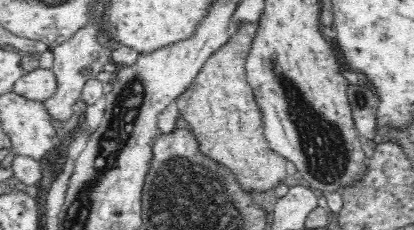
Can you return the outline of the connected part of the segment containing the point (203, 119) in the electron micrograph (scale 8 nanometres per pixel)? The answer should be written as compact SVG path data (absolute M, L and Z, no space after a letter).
M243 24L239 27L235 39L221 46L212 58L203 66L201 73L189 85L186 92L176 101L179 118L185 120L185 129L196 141L196 149L215 164L225 166L235 176L235 183L247 194L261 194L277 188L279 184L291 179L287 175L287 159L275 154L267 144L261 130L261 113L259 113L252 88L246 79L246 63L253 49L253 40L257 34L257 24Z

